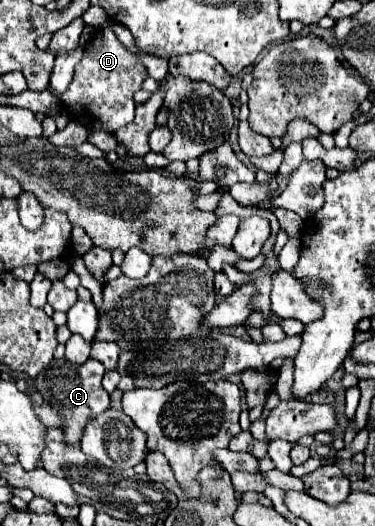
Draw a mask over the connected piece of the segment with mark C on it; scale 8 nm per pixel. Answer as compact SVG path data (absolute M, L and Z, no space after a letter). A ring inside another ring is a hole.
M53 359L51 365L47 367L45 373L45 399L49 399L53 403L53 407L57 407L57 411L65 416L65 441L79 445L81 439L81 431L85 427L85 423L89 421L89 417L95 417L97 413L105 411L109 407L109 395L107 391L101 387L101 377L105 373L105 367L101 361L89 359L81 365L69 363L65 359ZM73 371L73 373L71 373Z

